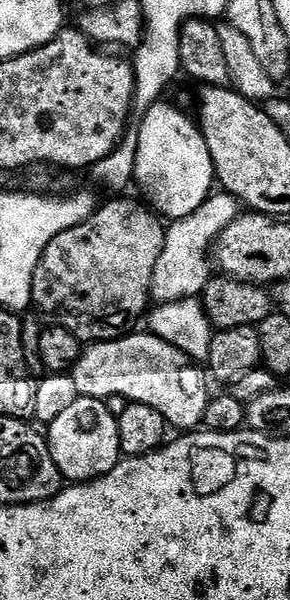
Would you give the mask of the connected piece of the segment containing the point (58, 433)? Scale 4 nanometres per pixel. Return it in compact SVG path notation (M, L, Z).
M79 396L62 415L48 424L45 436L53 455L53 463L71 483L94 481L105 474L122 458L118 418L109 415L105 403L98 397Z

